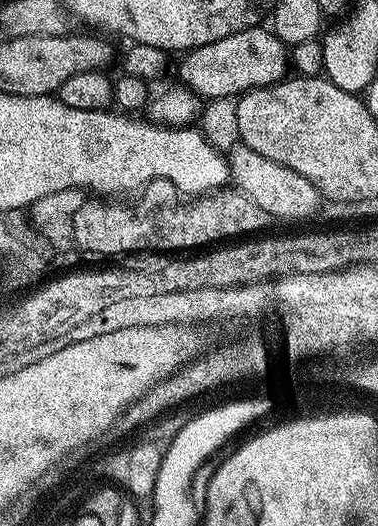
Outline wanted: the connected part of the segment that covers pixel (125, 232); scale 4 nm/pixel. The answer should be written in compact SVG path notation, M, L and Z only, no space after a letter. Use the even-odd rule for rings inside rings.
M163 186L148 187L144 191L148 192L132 208L126 208L123 204L106 204L103 198L87 198L73 218L74 243L99 256L123 258L148 250L152 253L179 254L184 251L182 248L199 250L228 238L262 233L262 228L269 222L268 213L238 190L215 190L210 194L199 194L185 199L187 201L182 204L178 191L167 193L166 187L159 187Z

